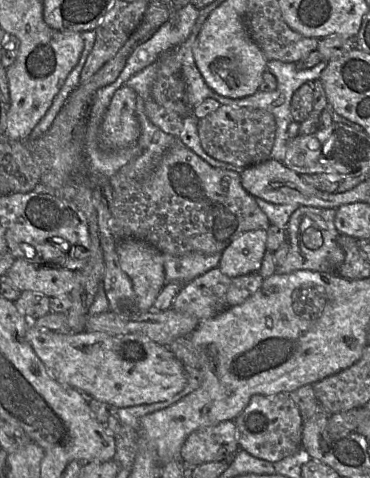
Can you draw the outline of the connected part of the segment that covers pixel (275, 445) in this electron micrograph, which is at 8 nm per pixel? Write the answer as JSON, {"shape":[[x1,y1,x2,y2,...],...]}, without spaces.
{"shape":[[287,393,253,395,234,422,239,448,256,458,276,462,296,454,302,448,303,419]]}

